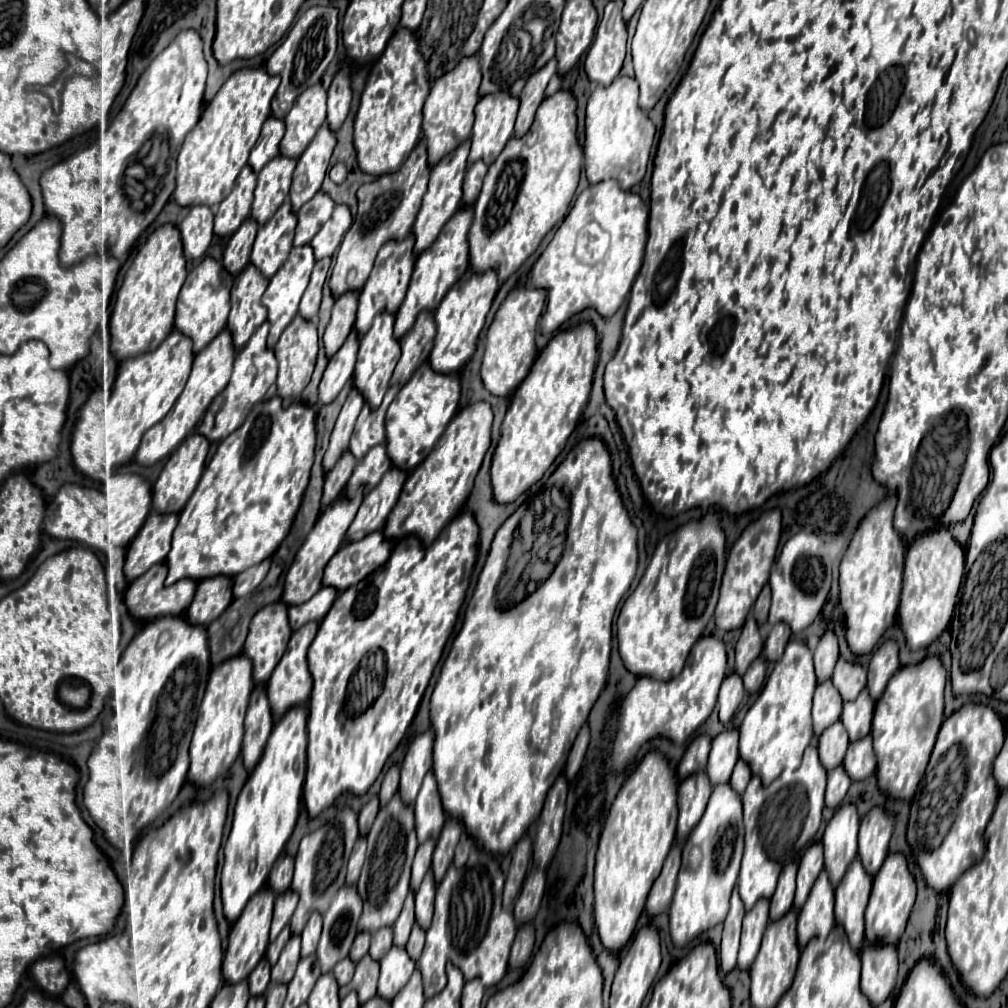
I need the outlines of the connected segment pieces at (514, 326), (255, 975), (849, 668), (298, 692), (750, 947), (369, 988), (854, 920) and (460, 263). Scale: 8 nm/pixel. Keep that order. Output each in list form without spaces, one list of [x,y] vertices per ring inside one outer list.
[[[516,287],[506,295],[500,309],[496,311],[496,317],[486,333],[486,351],[484,351],[482,369],[480,369],[482,383],[492,395],[508,397],[510,393],[516,391],[516,387],[528,375],[536,359],[534,335],[536,335],[538,317],[544,309],[544,301],[546,301],[546,289]]]
[[[262,957],[262,963],[258,963],[258,967],[254,967],[254,971],[250,973],[250,993],[252,995],[262,995],[270,983],[270,963],[266,957]]]
[[[838,659],[832,675],[834,687],[840,691],[844,701],[856,699],[858,693],[866,687],[866,669],[858,663],[848,663],[846,659]]]
[[[308,621],[306,625],[302,625],[300,629],[296,629],[290,637],[290,643],[286,647],[286,655],[282,655],[282,659],[278,661],[278,667],[274,667],[272,677],[266,683],[266,693],[270,699],[270,707],[274,717],[280,717],[286,709],[294,707],[294,705],[302,705],[308,701],[310,691],[312,691],[312,675],[308,671],[308,659],[306,659],[306,651],[314,639],[318,631],[318,623],[316,621]]]
[[[758,899],[758,903],[746,911],[746,919],[742,925],[742,941],[738,953],[738,967],[750,969],[762,941],[762,933],[768,925],[768,899]]]
[[[364,955],[356,963],[356,973],[348,985],[340,987],[340,997],[344,997],[348,991],[356,991],[360,997],[360,1003],[366,1003],[370,997],[376,995],[376,981],[378,981],[378,961],[370,959],[370,955]]]
[[[856,857],[834,891],[836,923],[846,929],[850,947],[854,947],[854,951],[860,951],[864,941],[864,909],[868,903],[870,889],[872,879],[870,875],[866,875],[866,869]]]
[[[466,205],[460,207],[450,217],[450,223],[446,223],[446,227],[442,227],[438,239],[426,251],[422,251],[422,255],[418,255],[408,293],[396,313],[396,325],[394,325],[396,339],[400,339],[412,327],[412,323],[420,311],[434,311],[438,307],[438,303],[442,301],[442,297],[446,295],[446,291],[466,271],[466,267],[468,267],[468,239],[466,239],[466,235],[472,225],[472,215],[474,215],[472,207],[466,207]]]

